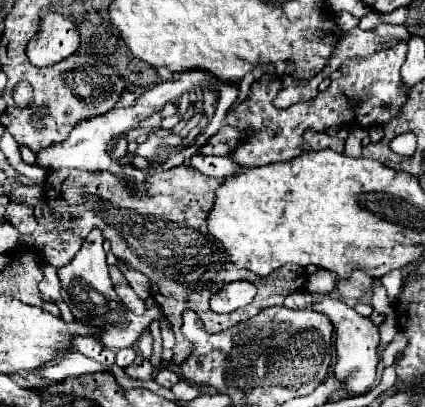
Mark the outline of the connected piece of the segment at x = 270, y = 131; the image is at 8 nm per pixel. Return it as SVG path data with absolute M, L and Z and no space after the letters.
M381 24L373 32L377 32L379 36L387 36L387 34L399 36L401 42L395 48L381 50L369 58L345 60L341 66L343 76L339 80L333 80L329 90L325 90L325 94L319 94L311 102L301 102L289 106L287 110L279 110L271 102L281 88L281 80L269 78L269 80L255 82L251 86L247 100L237 108L231 108L225 118L227 124L249 132L249 138L243 140L233 150L233 154L229 154L229 158L239 162L241 166L263 166L269 162L285 162L287 158L297 158L297 154L303 154L307 150L303 142L305 130L325 132L325 128L335 124L351 126L353 120L357 126L365 126L365 128L383 126L391 118L399 116L401 106L407 102L407 90L401 86L399 68L405 62L409 32L407 26L389 26L389 24Z

